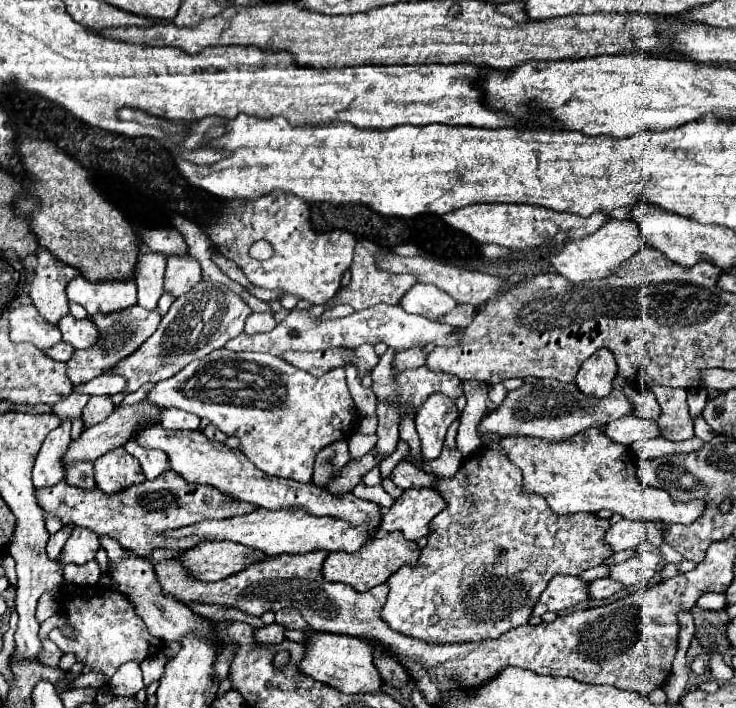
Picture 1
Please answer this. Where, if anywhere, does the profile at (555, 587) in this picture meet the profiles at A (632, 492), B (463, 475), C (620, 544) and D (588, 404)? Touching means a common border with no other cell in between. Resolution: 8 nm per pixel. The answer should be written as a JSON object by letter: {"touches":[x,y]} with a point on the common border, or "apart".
{"A":"apart","B":{"touches":[547,585]},"C":"apart","D":"apart"}

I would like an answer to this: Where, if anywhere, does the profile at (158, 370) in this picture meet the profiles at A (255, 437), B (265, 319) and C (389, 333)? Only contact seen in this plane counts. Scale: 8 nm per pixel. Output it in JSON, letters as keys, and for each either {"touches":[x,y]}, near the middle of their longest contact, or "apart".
{"A":{"touches":[188,364]},"B":{"touches":[245,321]},"C":{"touches":[232,338]}}

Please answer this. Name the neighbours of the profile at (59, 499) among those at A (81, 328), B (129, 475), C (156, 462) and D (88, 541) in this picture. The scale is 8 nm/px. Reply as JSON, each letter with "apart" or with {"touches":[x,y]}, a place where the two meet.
{"A":"apart","B":{"touches":[119,491]},"C":{"touches":[158,476]},"D":{"touches":[86,528]}}

